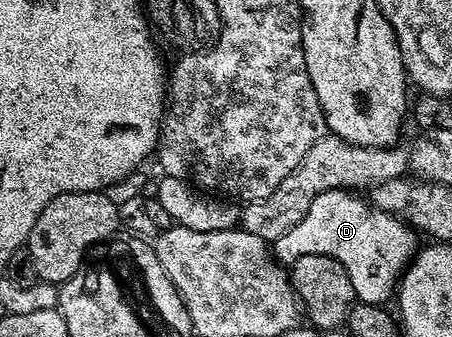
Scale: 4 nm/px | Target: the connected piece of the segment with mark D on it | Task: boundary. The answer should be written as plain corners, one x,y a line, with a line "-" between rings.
333,188
324,194
316,194
312,198
312,206
308,206
308,214
288,230
278,240
273,241
272,252
283,265
289,266
294,263
296,258
304,254
324,254
336,258
344,270
348,270
348,278
352,282
352,290
355,297
363,304
385,305
386,299
395,295
398,287
398,281
402,278
402,273
410,267
410,261
414,259
419,251
420,239
419,233
410,225
405,224
403,220
396,216
389,216
386,212
381,212
373,204
362,200
361,195
345,188

